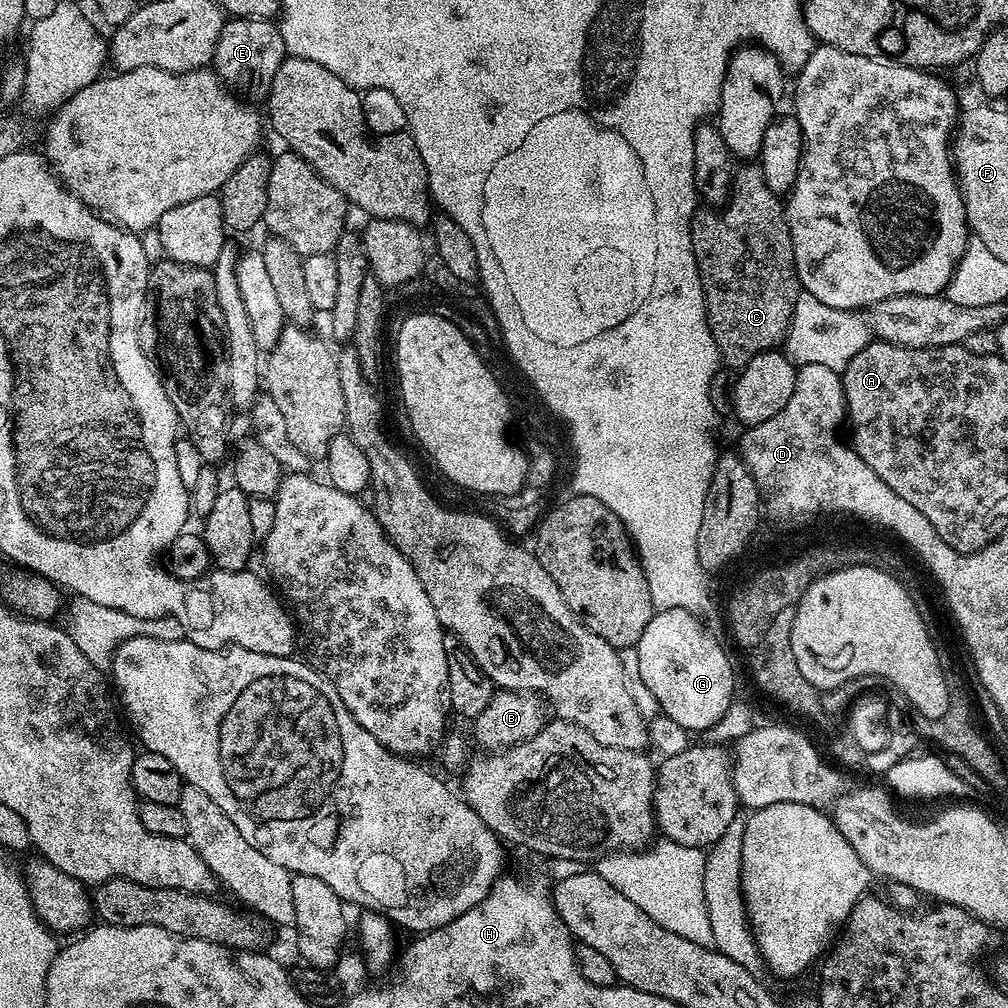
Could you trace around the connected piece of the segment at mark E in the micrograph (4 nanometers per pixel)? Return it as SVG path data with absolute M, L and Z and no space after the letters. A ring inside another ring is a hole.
M229 19L216 43L211 67L233 93L244 96L267 97L268 87L278 74L278 66L286 58L282 34L272 20Z

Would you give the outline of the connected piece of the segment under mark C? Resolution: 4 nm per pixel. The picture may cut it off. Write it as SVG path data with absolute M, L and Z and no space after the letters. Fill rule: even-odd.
M748 162L740 167L735 169L732 191L726 203L717 211L721 212L717 216L697 214L692 218L692 250L696 254L696 269L704 291L708 325L721 361L732 370L743 368L750 358L771 352L785 343L788 327L792 325L794 302L798 302L802 291L785 205L777 192L766 186L764 171L759 166Z

